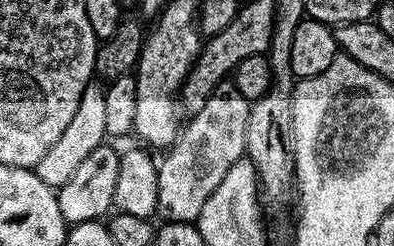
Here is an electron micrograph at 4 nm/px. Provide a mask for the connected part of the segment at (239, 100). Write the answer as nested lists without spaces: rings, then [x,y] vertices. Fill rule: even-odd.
[[[226,81],[207,97],[203,109],[192,112],[193,120],[184,124],[176,142],[162,154],[165,156],[160,156],[157,165],[159,177],[165,181],[159,189],[157,215],[164,222],[196,224],[203,205],[207,205],[207,197],[223,185],[223,177],[227,177],[231,165],[245,155],[250,106],[250,100],[239,93],[237,86]],[[169,179],[177,179],[177,183],[169,183]]]

